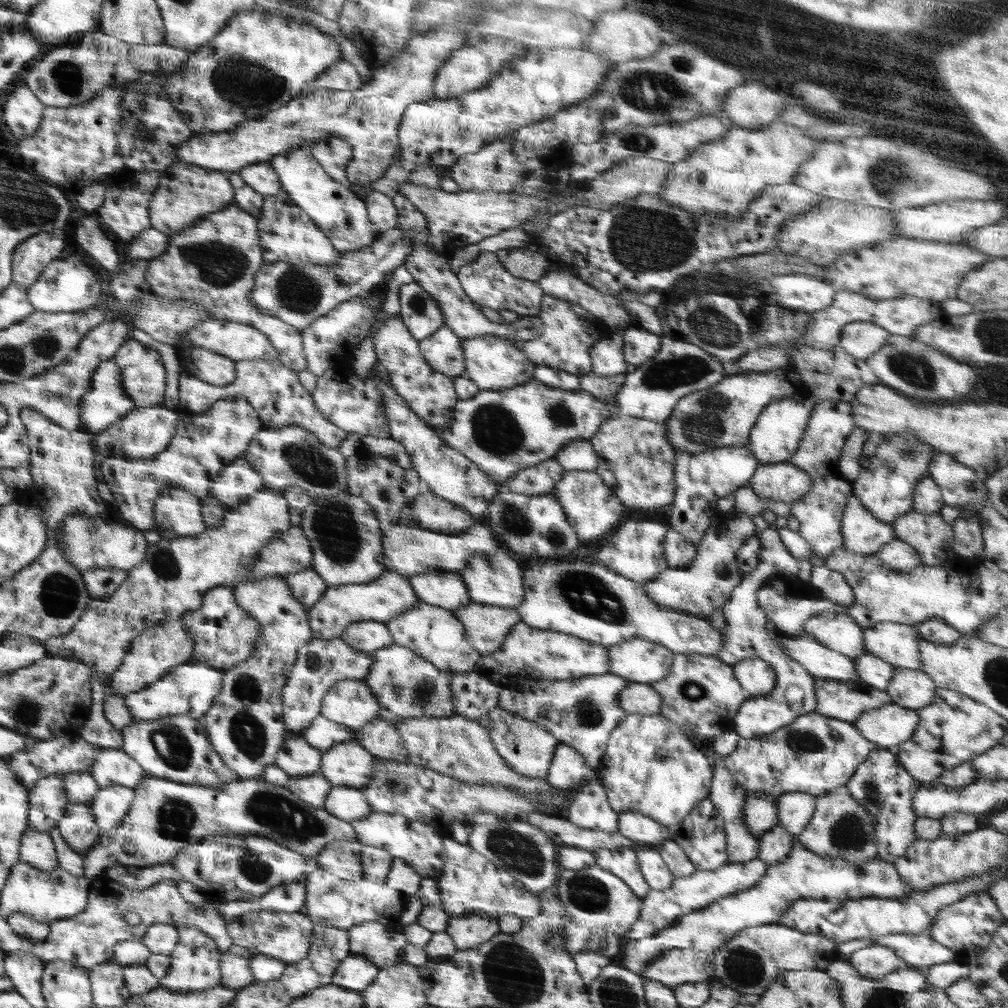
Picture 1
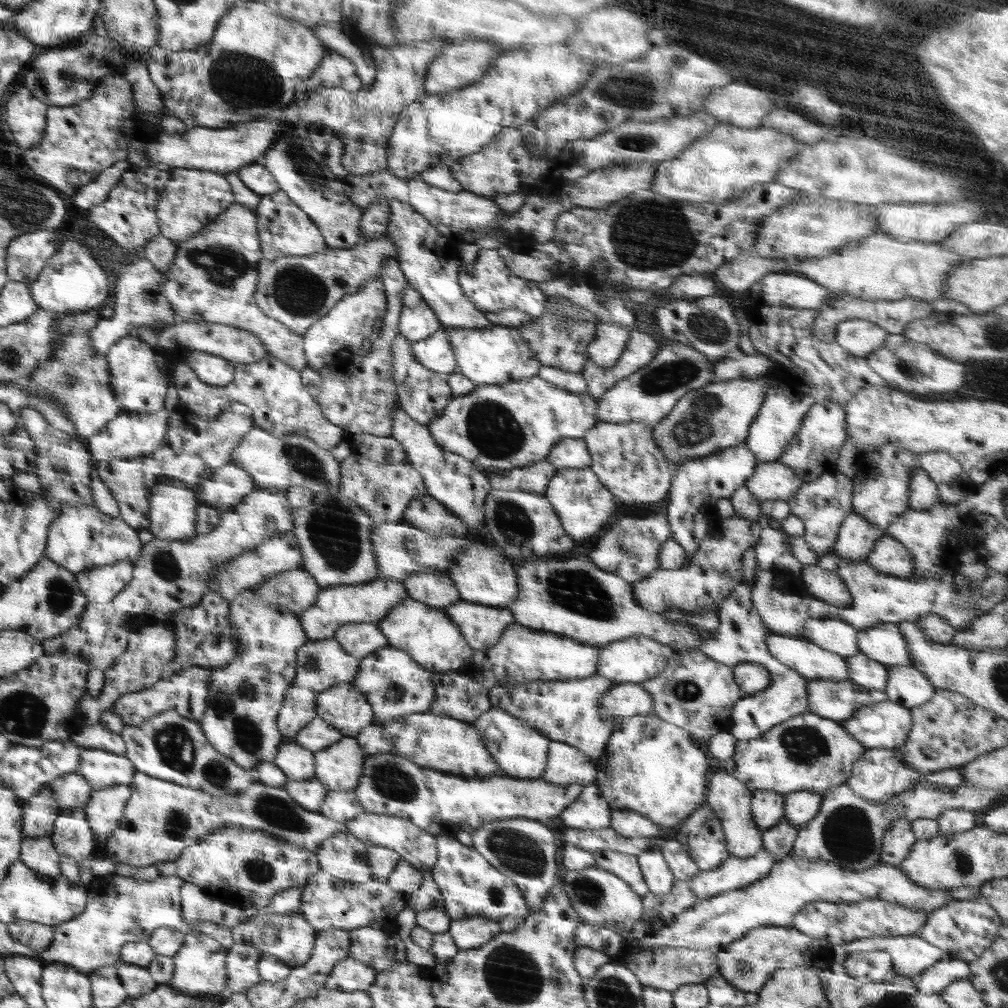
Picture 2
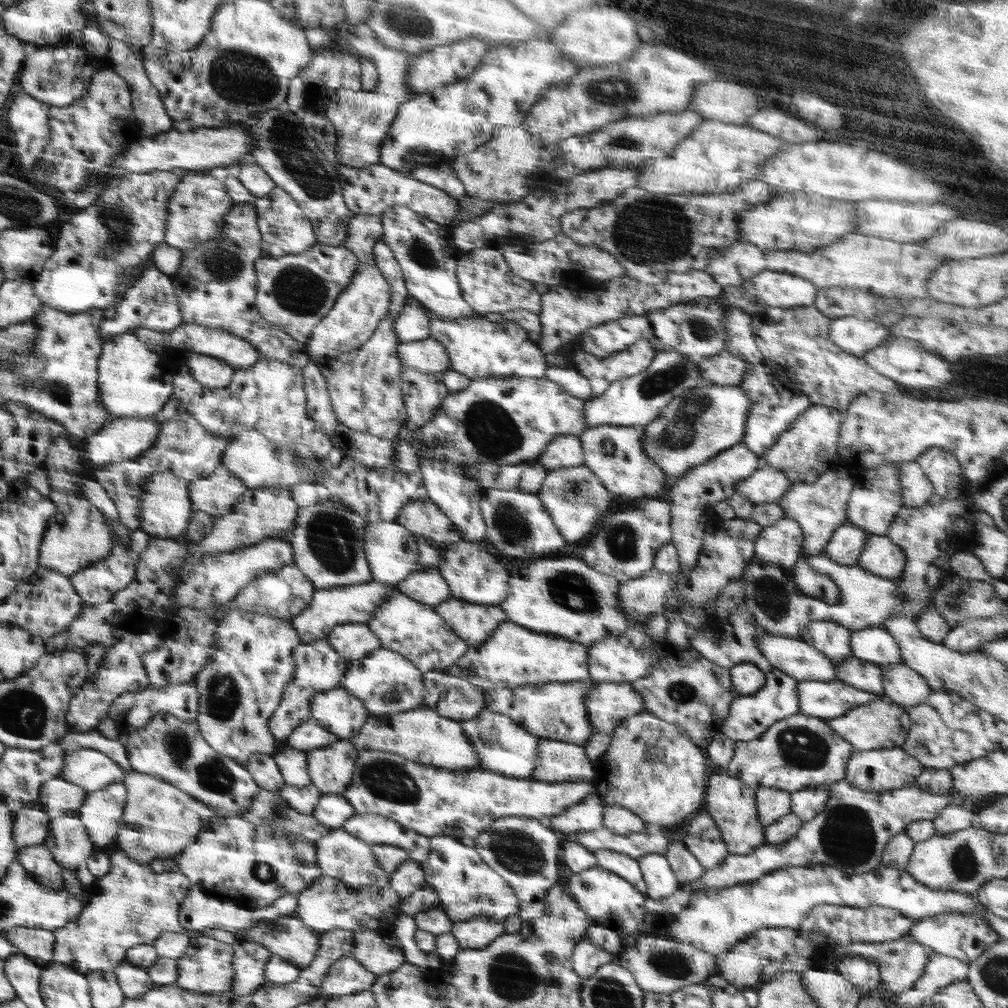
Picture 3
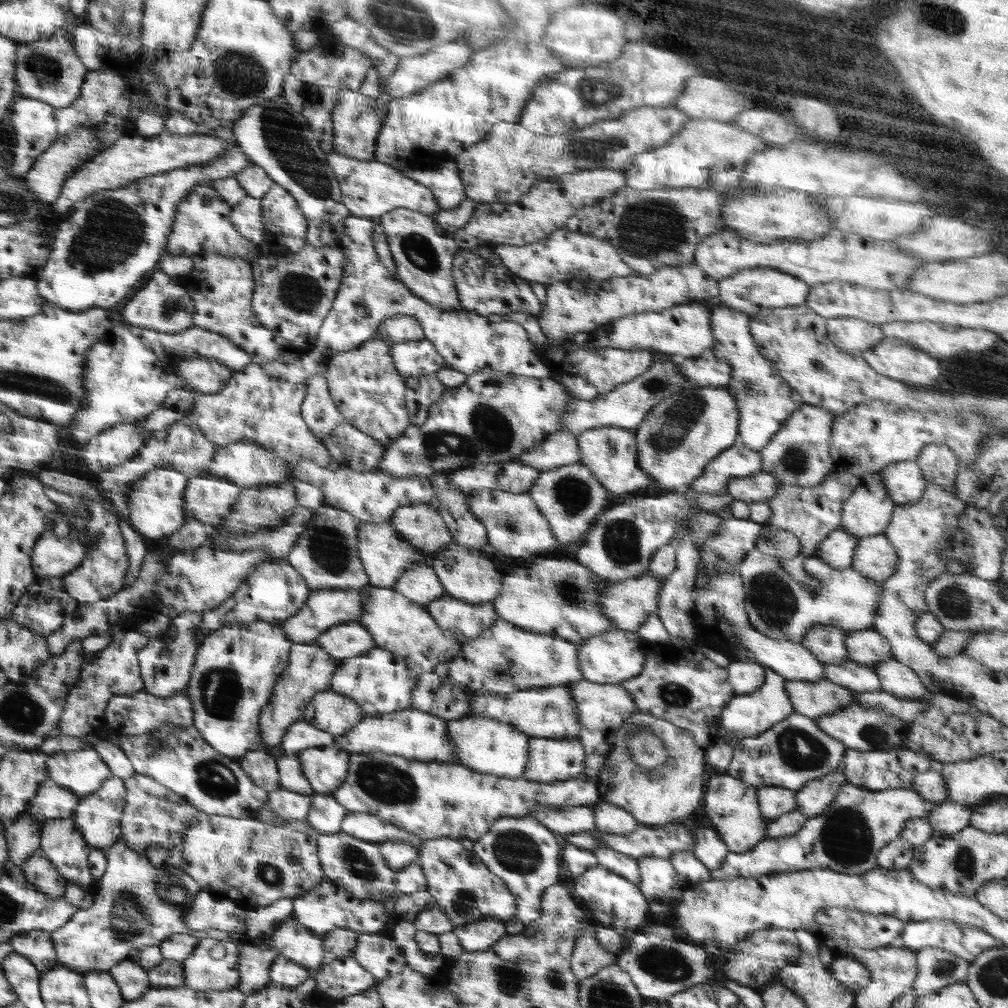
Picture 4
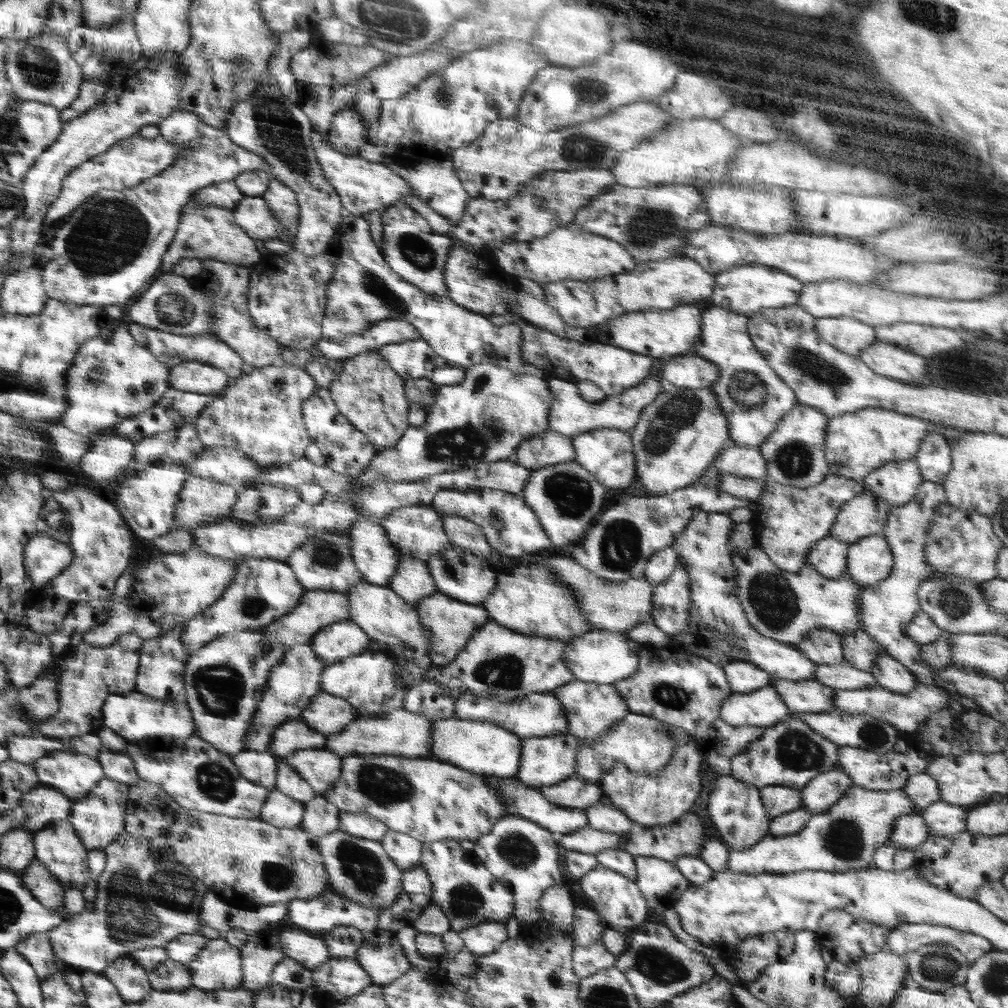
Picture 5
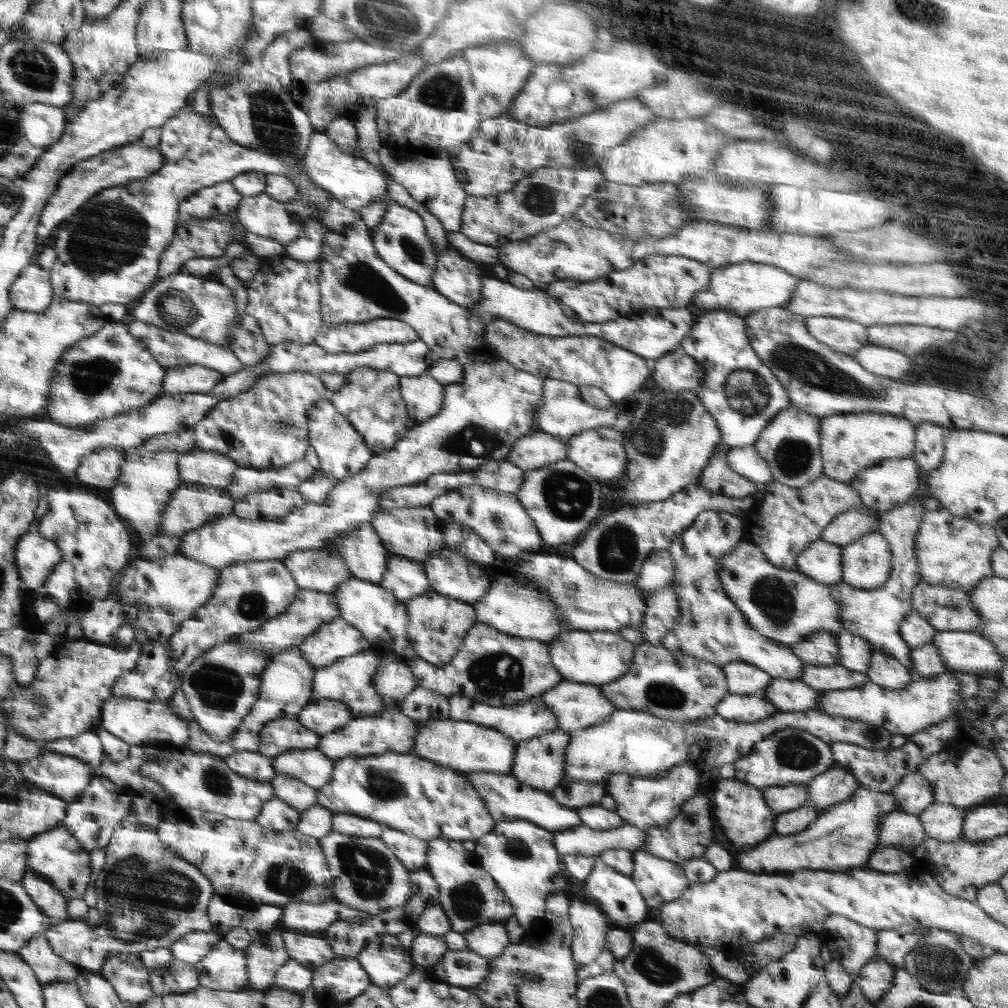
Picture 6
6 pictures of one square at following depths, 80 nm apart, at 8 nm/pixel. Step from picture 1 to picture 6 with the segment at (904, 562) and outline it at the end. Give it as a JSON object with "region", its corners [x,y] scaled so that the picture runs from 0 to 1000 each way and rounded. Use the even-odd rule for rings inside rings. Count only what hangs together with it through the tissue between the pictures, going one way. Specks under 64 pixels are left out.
{"region":[[[872,528],[836,543],[834,577],[847,583],[875,583],[884,568],[884,547]]]}

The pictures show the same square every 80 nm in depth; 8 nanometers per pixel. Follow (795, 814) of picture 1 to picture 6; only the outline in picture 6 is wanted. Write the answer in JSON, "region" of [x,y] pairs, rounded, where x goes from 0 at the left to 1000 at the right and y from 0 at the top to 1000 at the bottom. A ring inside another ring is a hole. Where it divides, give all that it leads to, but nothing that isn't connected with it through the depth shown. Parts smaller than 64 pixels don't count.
{"region":[[[826,760],[802,776],[803,794],[815,807],[846,791],[853,781],[849,771],[839,762]]]}

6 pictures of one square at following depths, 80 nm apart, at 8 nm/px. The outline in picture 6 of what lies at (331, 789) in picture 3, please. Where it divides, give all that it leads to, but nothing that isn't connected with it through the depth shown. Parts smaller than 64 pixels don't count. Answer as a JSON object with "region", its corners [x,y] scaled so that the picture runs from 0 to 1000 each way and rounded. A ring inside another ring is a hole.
{"region":[[[313,742],[285,746],[270,753],[274,769],[294,771],[313,783],[325,778],[332,759]]]}

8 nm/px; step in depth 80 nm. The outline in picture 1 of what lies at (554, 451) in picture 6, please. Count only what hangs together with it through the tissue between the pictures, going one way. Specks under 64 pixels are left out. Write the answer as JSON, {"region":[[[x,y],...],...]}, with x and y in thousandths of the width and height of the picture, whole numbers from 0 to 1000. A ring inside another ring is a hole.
{"region":[[[582,437],[563,438],[551,454],[560,467],[583,466],[590,467],[593,462],[593,451]]]}

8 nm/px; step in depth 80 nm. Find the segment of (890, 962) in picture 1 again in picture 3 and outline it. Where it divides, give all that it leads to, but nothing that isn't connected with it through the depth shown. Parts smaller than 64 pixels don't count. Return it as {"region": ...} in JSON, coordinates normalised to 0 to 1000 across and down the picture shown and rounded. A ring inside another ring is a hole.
{"region":[[[839,949],[828,954],[826,959],[845,976],[862,979],[874,977],[871,957],[864,952],[855,949]]]}

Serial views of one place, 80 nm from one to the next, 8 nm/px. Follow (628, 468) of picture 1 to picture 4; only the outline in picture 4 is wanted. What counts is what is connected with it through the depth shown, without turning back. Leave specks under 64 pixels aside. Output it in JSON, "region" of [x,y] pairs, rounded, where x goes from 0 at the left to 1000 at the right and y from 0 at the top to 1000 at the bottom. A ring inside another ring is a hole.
{"region":[[[596,424],[579,428],[572,434],[575,459],[581,462],[599,484],[613,490],[641,488],[649,475],[635,465],[631,429],[627,426]]]}

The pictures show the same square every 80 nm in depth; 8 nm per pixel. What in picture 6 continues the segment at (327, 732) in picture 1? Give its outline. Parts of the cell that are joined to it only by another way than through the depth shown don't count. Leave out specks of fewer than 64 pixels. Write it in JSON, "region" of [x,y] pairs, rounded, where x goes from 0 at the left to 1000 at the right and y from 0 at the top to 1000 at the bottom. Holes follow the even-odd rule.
{"region":[[[280,711],[262,719],[258,731],[260,736],[255,745],[272,752],[285,746],[312,743],[318,729],[302,722],[295,712]]]}

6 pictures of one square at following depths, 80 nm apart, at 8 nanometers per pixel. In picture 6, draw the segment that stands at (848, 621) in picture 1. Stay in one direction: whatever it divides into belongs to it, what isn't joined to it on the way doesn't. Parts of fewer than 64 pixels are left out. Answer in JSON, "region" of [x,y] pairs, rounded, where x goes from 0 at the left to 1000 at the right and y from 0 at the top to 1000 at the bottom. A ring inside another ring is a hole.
{"region":[[[810,626],[793,638],[782,641],[799,661],[827,661],[832,659],[830,628]]]}

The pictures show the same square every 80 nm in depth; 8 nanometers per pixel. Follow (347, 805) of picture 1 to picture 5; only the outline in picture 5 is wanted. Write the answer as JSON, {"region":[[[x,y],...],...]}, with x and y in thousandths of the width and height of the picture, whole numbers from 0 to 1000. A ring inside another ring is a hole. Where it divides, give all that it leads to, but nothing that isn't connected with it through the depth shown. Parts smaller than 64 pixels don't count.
{"region":[[[317,788],[303,797],[303,805],[298,820],[314,830],[331,825],[335,821],[336,802],[325,796]]]}

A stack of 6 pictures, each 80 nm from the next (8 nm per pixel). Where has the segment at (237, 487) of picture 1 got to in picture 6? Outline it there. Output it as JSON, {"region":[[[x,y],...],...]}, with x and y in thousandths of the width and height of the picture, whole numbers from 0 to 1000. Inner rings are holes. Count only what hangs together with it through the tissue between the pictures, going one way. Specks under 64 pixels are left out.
{"region":[[[182,479],[181,482],[173,488],[173,492],[161,514],[161,523],[155,531],[163,532],[181,532],[186,528],[194,526],[206,518],[210,518],[218,511],[225,511],[232,507],[234,498],[225,485],[218,483],[192,482],[190,480]]]}

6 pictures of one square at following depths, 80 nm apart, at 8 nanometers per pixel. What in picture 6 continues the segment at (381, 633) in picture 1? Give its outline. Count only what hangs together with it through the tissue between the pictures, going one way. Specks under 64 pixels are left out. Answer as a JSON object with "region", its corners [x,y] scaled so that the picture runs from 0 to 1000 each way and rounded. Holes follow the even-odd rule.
{"region":[[[335,612],[317,621],[296,642],[309,660],[316,664],[365,645],[367,641],[354,623]]]}

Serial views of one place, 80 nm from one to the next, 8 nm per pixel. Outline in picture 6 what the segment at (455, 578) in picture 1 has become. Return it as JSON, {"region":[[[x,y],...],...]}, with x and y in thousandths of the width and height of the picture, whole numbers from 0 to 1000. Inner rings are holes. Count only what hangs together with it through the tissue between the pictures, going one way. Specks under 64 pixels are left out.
{"region":[[[396,551],[388,552],[376,580],[395,595],[404,596],[426,587],[427,578],[420,561]]]}

